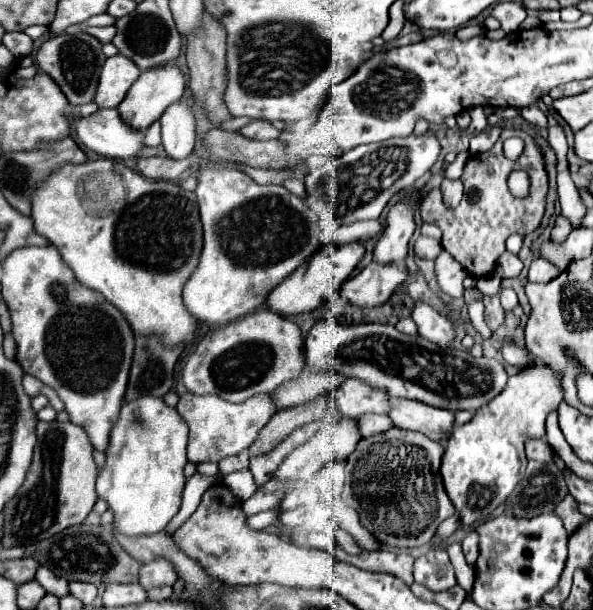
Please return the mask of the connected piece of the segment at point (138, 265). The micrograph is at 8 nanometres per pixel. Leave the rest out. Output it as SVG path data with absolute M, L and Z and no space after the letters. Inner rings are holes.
M96 159L82 165L64 165L60 171L50 173L50 177L38 185L38 193L34 193L34 209L30 217L34 221L34 229L58 247L64 263L74 271L76 279L82 285L100 291L106 301L118 307L134 333L158 335L164 345L176 345L192 339L196 319L182 303L182 289L196 269L202 253L202 223L194 193L184 191L172 181L146 179L138 171L132 171L112 159ZM116 169L120 169L120 177L126 187L126 199L118 201L118 209L110 211L106 217L90 215L80 201L80 181L96 171Z

